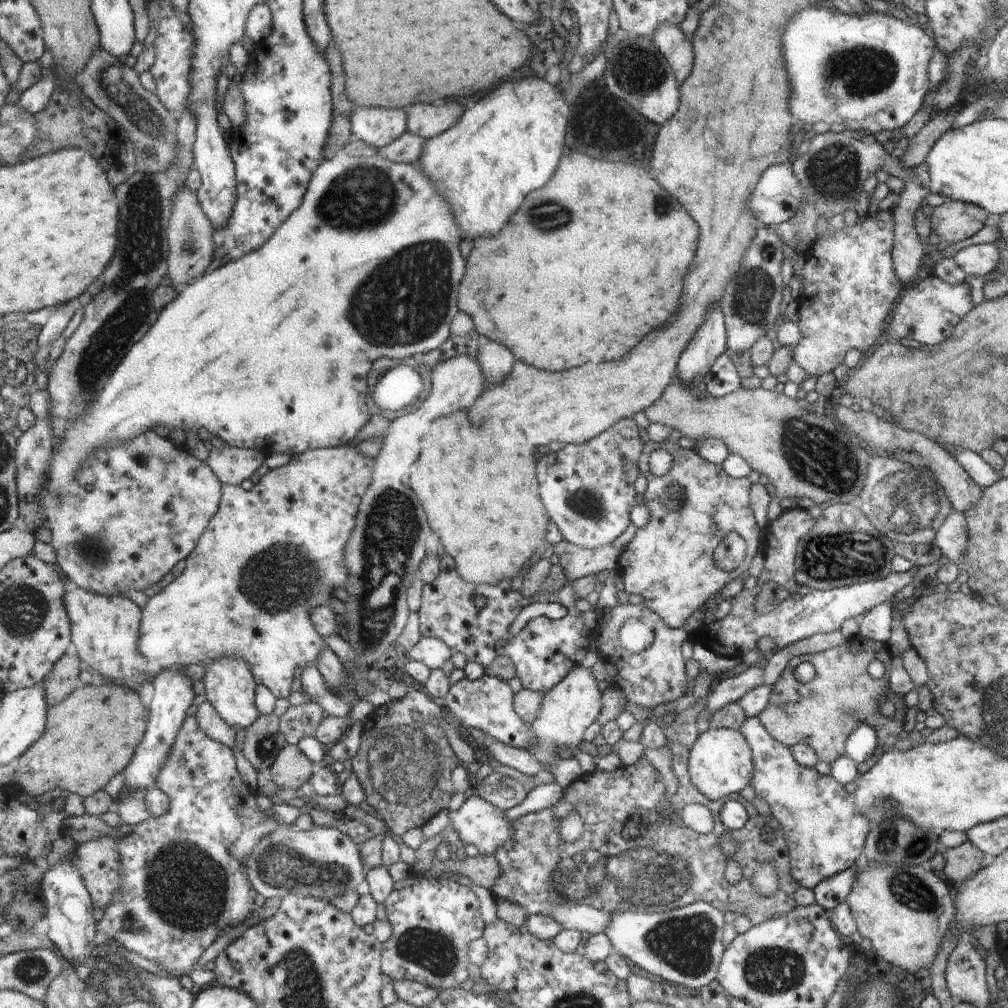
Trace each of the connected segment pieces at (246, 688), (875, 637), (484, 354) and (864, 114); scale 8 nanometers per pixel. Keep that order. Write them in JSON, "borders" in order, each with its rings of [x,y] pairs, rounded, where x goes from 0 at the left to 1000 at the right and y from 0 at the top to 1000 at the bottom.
{"borders":[[[[226,649],[226,653],[216,653],[214,657],[205,661],[204,667],[202,677],[206,694],[228,717],[230,724],[246,724],[256,714],[257,702],[252,700],[252,683],[256,683],[255,677],[245,657],[236,651]]],[[[877,598],[858,608],[852,620],[852,629],[867,637],[880,639],[885,625],[885,607],[888,601]]],[[[492,338],[480,341],[472,355],[479,363],[484,381],[490,381],[490,383],[496,383],[502,379],[502,375],[508,369],[509,361],[512,358],[508,349]]],[[[825,6],[819,8],[802,8],[802,10],[794,10],[794,14],[790,14],[790,18],[786,18],[786,22],[782,22],[782,26],[778,26],[778,54],[784,60],[782,71],[788,77],[788,97],[786,97],[786,115],[792,117],[794,121],[802,121],[802,123],[810,123],[811,121],[821,121],[821,123],[839,123],[841,128],[850,128],[859,133],[867,134],[875,129],[895,128],[896,125],[903,121],[903,118],[917,103],[917,95],[921,93],[924,87],[923,65],[925,57],[931,46],[927,38],[924,38],[911,24],[899,23],[886,17],[879,16],[879,13],[871,13],[864,10],[863,12],[855,12],[855,14],[837,14],[833,9]]]]}

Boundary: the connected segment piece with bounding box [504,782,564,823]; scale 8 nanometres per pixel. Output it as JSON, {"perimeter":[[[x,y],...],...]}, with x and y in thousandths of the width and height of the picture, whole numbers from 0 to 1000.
{"perimeter":[[[555,777],[537,778],[530,781],[521,793],[511,801],[500,805],[500,810],[504,815],[509,816],[513,812],[524,808],[524,806],[534,806],[540,802],[548,802],[556,792],[560,782]]]}

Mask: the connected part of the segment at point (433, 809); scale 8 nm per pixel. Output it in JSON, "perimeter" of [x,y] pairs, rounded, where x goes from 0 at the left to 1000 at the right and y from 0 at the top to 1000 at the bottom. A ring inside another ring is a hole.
{"perimeter":[[[406,676],[405,688],[399,694],[385,695],[361,713],[355,746],[347,753],[349,765],[361,783],[362,794],[371,802],[373,809],[380,813],[384,826],[401,825],[405,819],[419,820],[435,804],[444,802],[446,786],[450,784],[447,770],[454,760],[454,752],[446,744],[440,724],[435,720],[425,720],[429,712],[438,712],[438,702],[435,702],[420,684]]]}

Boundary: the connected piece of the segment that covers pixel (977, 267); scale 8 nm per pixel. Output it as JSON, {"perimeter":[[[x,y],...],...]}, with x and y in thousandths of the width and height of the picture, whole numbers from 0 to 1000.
{"perimeter":[[[975,241],[954,246],[944,256],[960,274],[977,274],[992,263],[994,255],[990,241]]]}

